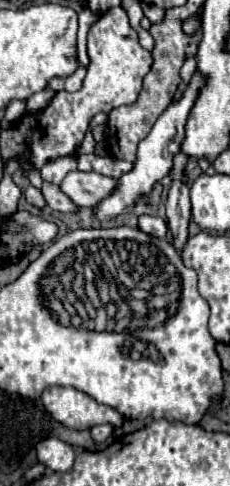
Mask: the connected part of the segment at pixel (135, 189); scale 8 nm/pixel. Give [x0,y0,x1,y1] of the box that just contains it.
[95,73,205,221]

